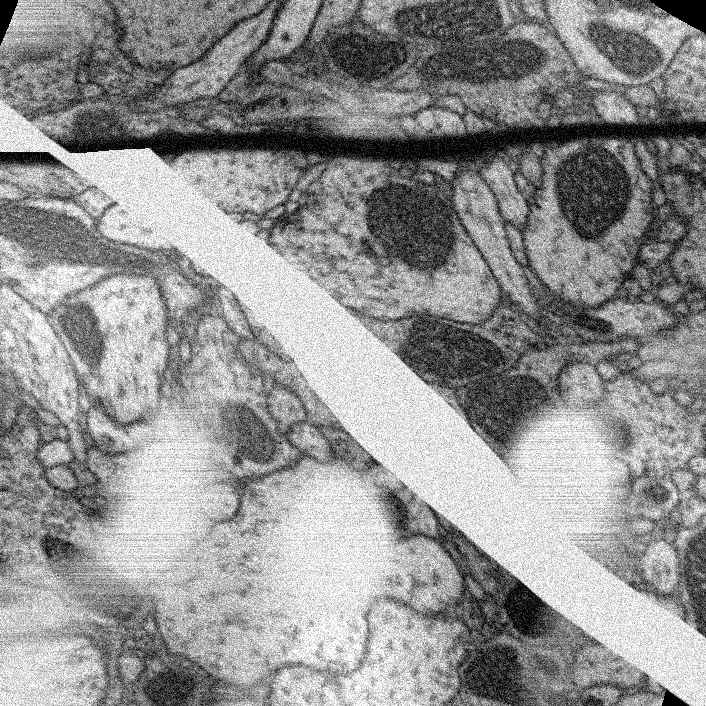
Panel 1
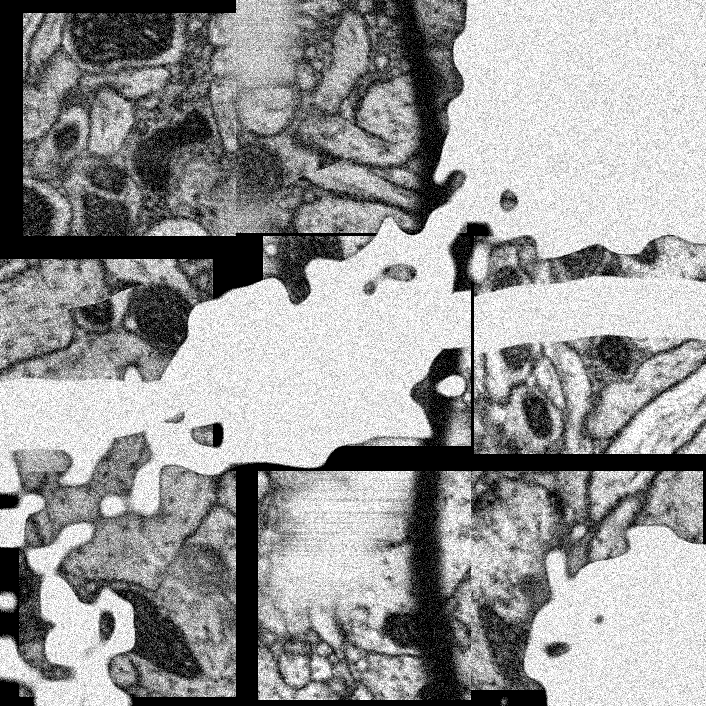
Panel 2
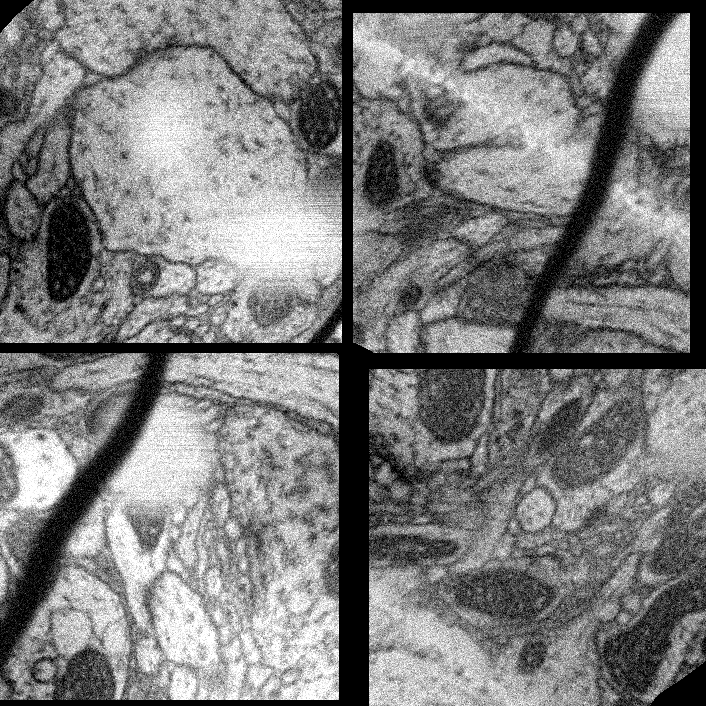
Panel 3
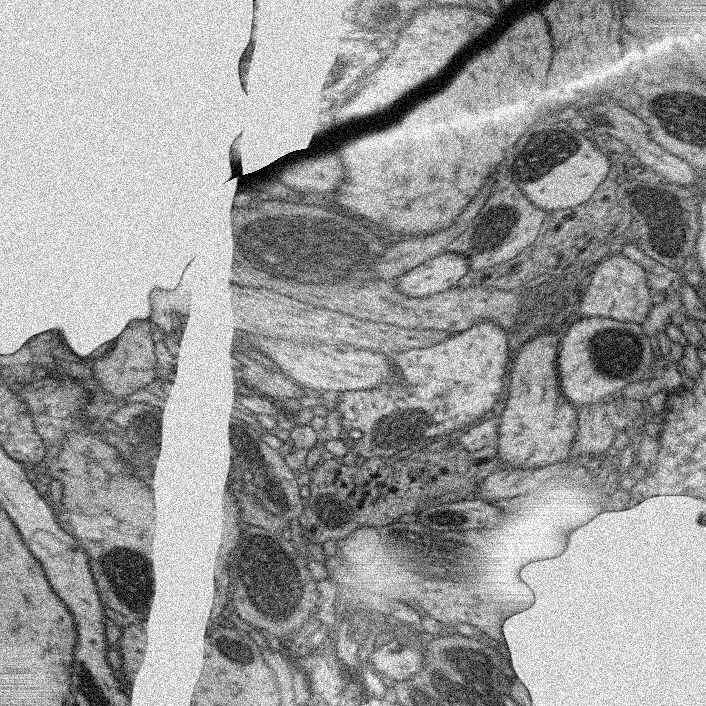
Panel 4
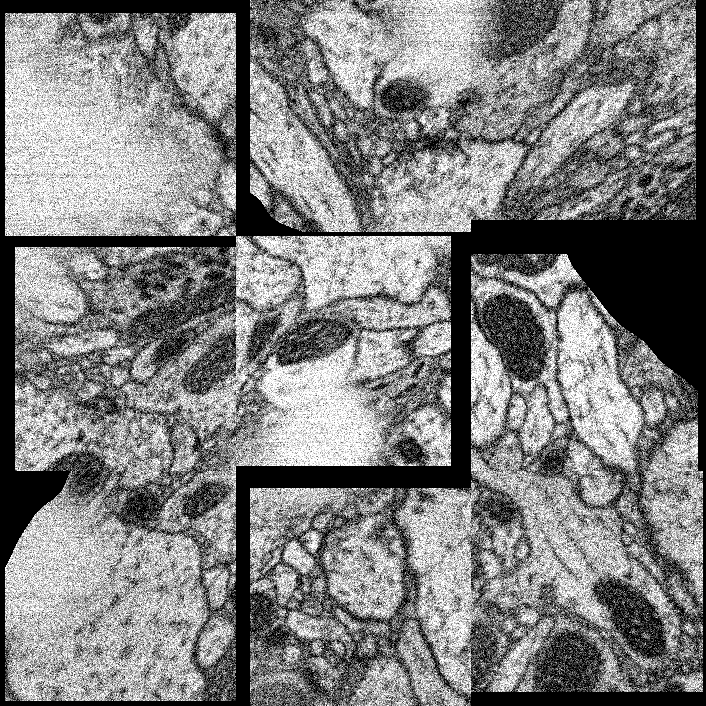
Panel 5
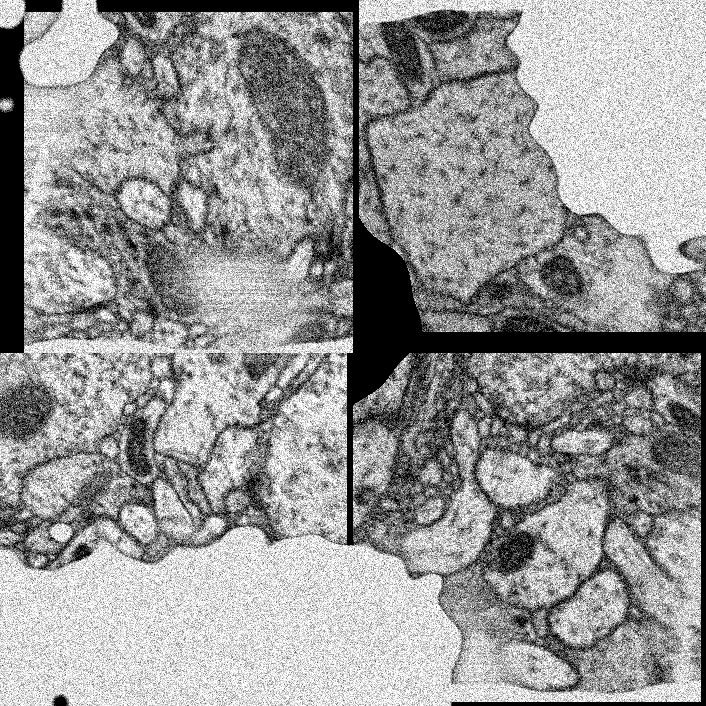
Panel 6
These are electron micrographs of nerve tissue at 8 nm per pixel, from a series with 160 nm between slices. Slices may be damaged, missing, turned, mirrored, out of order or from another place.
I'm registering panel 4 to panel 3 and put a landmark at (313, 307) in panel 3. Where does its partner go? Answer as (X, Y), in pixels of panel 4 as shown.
(340, 298)

